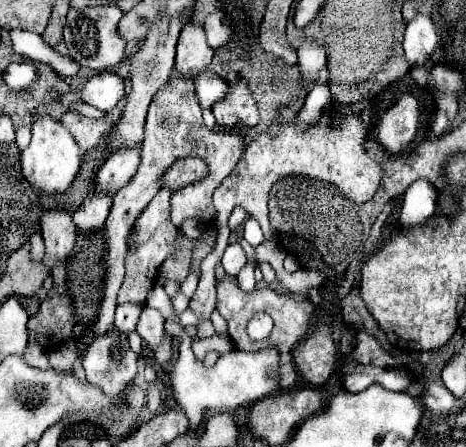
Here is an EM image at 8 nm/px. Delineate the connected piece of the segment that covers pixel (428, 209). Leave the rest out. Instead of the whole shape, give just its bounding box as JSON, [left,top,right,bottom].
[399,179,437,227]

